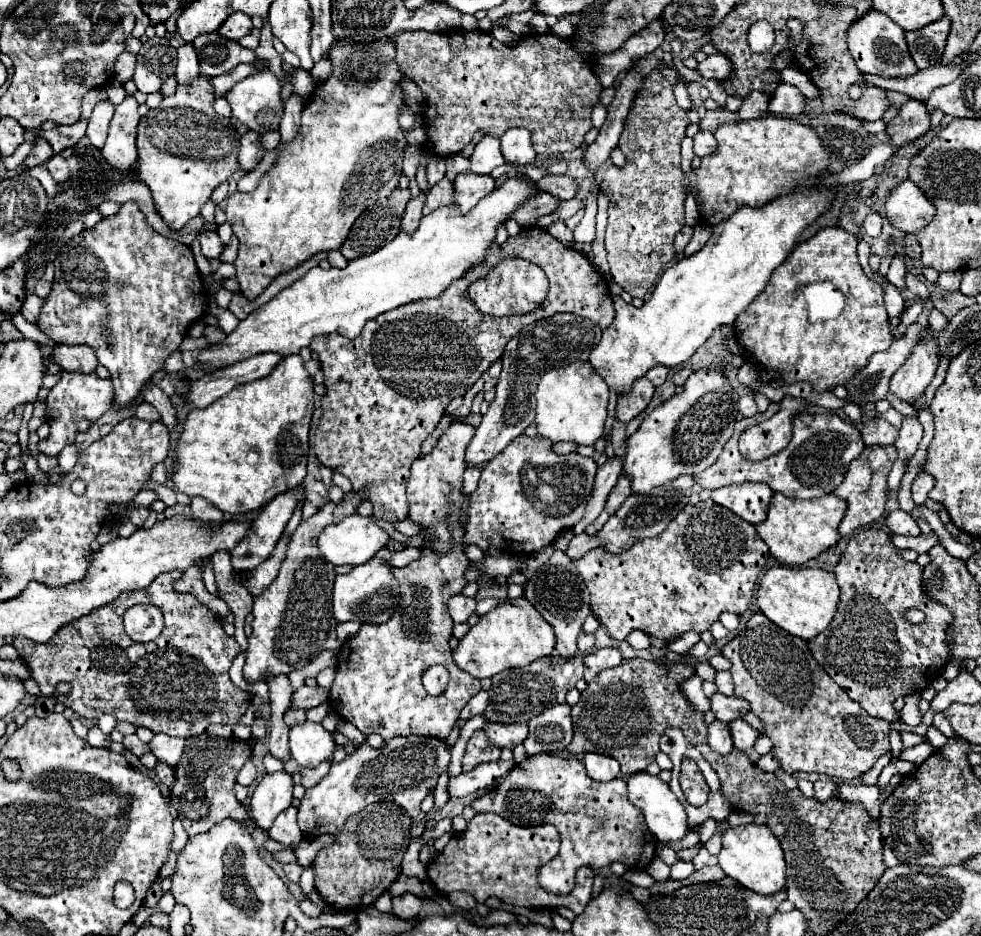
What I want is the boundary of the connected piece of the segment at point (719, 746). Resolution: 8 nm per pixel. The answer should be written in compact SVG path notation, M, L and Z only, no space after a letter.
M716 719L714 723L710 723L710 727L708 727L708 745L710 745L714 751L722 753L722 755L728 755L728 753L734 749L728 723L718 721L718 719Z

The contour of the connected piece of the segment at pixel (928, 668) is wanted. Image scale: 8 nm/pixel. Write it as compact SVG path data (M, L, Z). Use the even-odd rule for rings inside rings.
M882 529L858 531L834 569L836 581L840 585L840 605L838 613L826 631L808 641L814 659L824 667L824 671L848 693L850 699L860 703L860 707L878 719L890 723L900 721L900 713L894 709L894 701L902 695L920 693L934 679L942 675L946 667L946 625L954 621L954 615L944 605L934 605L922 593L922 567L918 563L904 561L900 551L890 543L890 535ZM906 609L922 609L926 621L920 625L910 625L902 619Z

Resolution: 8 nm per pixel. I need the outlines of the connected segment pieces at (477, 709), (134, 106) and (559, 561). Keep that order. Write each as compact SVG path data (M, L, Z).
M480 691L478 697L474 697L474 699L462 709L460 721L458 721L458 729L462 731L462 727L464 727L464 723L466 723L468 719L472 719L472 717L476 717L476 715L482 715L484 709L486 709L486 705L488 705L488 693L486 693L486 691Z
M128 95L120 105L116 105L114 119L110 123L110 135L100 149L104 161L116 171L130 171L136 165L136 127L140 123L138 103Z
M554 551L554 555L526 581L524 585L524 599L528 599L538 613L552 625L556 633L556 651L560 657L570 659L576 653L576 637L584 625L584 619L588 617L588 605L590 595L588 589L580 577L580 573L574 569L574 561L566 557L564 551Z

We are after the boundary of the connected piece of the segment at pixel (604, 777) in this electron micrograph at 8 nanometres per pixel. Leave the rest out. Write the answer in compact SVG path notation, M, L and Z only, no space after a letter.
M586 753L584 755L584 765L586 773L594 781L610 781L620 775L620 765L616 759L608 755L598 755L598 753Z

